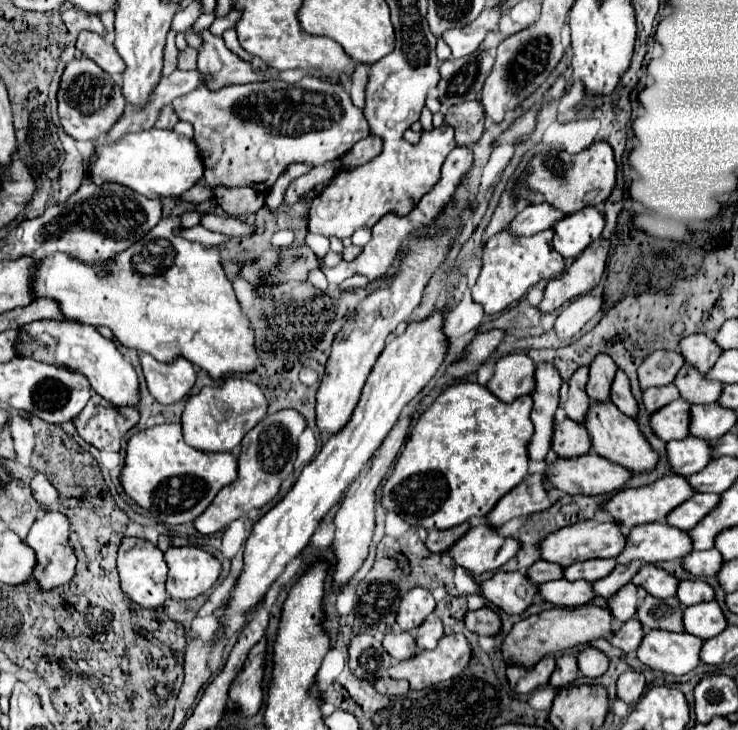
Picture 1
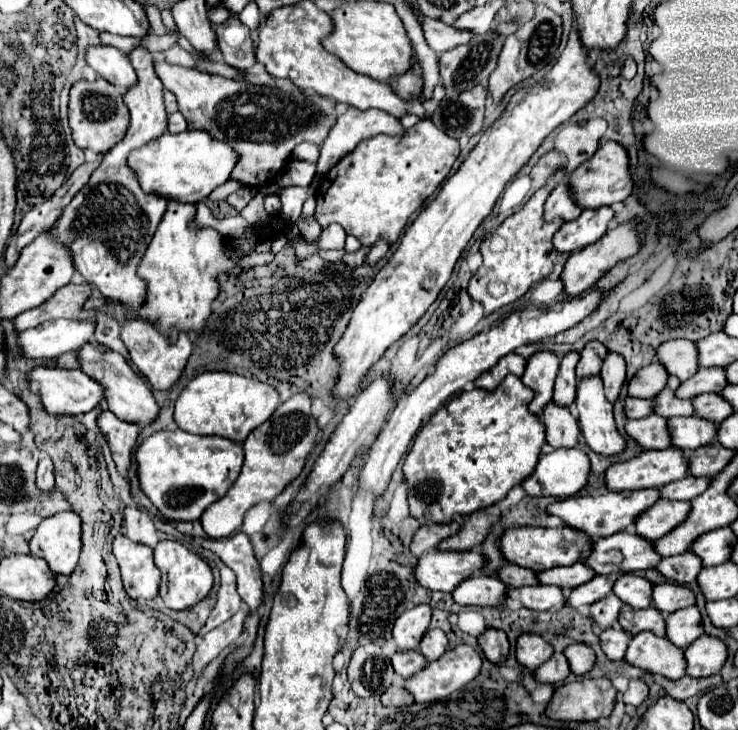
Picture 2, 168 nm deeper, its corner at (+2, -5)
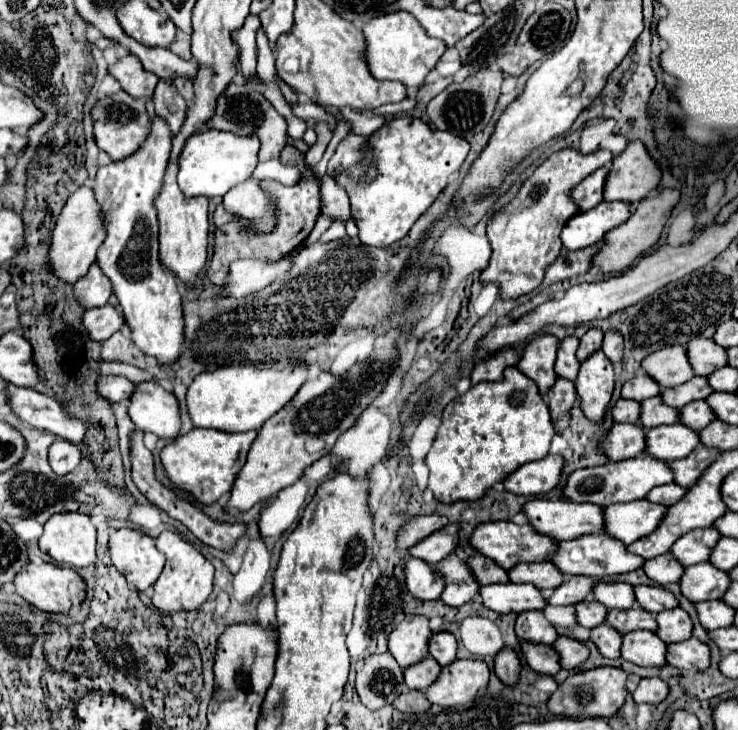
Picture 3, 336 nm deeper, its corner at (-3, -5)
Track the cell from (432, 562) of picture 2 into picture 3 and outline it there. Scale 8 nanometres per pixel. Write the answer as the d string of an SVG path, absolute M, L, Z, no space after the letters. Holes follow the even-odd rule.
M418 559L406 561L404 575L406 575L406 587L414 599L430 601L438 599L438 593L442 593L442 577L438 577L432 571L432 565L426 565L424 561Z

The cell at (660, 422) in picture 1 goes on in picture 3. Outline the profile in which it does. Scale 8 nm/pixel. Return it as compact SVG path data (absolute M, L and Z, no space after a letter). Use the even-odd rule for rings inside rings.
M614 423L602 437L602 441L598 441L598 447L602 455L606 455L610 461L632 459L638 457L638 453L644 453L644 433L646 431L640 425Z

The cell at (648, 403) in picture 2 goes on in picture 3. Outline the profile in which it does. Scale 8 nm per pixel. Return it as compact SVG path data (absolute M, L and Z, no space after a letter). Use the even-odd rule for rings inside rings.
M618 399L610 413L612 413L612 419L616 423L636 423L638 421L638 409L640 409L640 403Z

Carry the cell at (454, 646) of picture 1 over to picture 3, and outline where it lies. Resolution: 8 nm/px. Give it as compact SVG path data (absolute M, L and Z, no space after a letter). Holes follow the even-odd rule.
M456 659L454 663L446 665L442 669L442 677L438 677L438 681L434 685L430 685L430 689L426 691L426 697L440 705L440 707L458 707L458 705L466 705L470 701L474 701L474 697L478 695L478 691L486 689L488 685L488 665L484 661L478 659Z

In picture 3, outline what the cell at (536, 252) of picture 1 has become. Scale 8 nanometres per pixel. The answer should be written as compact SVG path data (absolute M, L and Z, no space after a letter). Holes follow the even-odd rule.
M564 147L552 153L518 189L516 197L502 207L486 225L488 239L492 243L492 257L486 271L482 271L480 279L498 281L502 289L502 299L516 299L524 293L530 293L542 283L544 271L550 263L560 255L562 241L560 231L562 225L574 213L578 213L578 205L570 197L570 191L590 173L608 165L614 155L608 149L598 149L594 153L580 153L574 147Z

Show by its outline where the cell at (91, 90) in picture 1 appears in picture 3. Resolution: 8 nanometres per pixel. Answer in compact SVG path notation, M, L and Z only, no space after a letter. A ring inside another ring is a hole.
M126 91L116 93L114 97L104 97L96 103L94 111L94 137L96 143L102 151L106 151L114 161L118 159L126 159L132 153L138 151L138 147L146 141L146 137L150 135L150 121L152 115L146 107L146 101L142 99L134 99L130 97Z

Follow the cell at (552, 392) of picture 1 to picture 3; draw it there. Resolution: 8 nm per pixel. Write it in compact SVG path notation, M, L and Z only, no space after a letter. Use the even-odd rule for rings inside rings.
M536 335L524 347L522 359L516 365L526 377L536 381L542 397L546 397L546 391L556 381L556 373L554 373L556 351L558 351L558 339L554 335Z

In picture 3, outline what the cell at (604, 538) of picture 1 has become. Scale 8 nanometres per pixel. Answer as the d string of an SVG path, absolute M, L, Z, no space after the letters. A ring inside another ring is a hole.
M488 521L488 523L476 525L468 543L472 549L486 555L488 559L492 559L496 565L500 565L506 571L512 569L512 565L516 565L516 563L546 561L546 553L550 553L550 549L554 549L552 537L542 537L540 533L534 533L534 529L530 529L530 525L516 525L510 521Z

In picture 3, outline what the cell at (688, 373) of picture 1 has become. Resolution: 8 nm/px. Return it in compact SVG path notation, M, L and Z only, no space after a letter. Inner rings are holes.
M652 397L640 403L640 427L654 429L660 425L670 425L678 421L678 411L662 405L660 397Z

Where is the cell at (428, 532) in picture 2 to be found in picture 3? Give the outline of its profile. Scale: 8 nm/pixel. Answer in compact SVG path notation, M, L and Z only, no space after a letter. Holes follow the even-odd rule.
M420 515L420 517L412 517L406 525L400 527L400 531L396 535L396 545L400 549L410 549L410 545L416 545L426 535L438 531L446 523L448 523L448 519L442 517L442 515Z

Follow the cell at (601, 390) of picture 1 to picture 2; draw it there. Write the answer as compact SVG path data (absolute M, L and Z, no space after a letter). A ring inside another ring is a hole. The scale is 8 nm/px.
M587 343L585 349L581 351L581 359L577 365L577 379L587 379L587 377L595 377L601 375L601 365L607 357L607 349L603 343Z

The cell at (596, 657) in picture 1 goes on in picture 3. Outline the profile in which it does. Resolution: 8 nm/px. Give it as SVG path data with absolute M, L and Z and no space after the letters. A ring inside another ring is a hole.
M558 635L552 649L558 653L562 669L576 669L588 659L588 647L576 639Z

